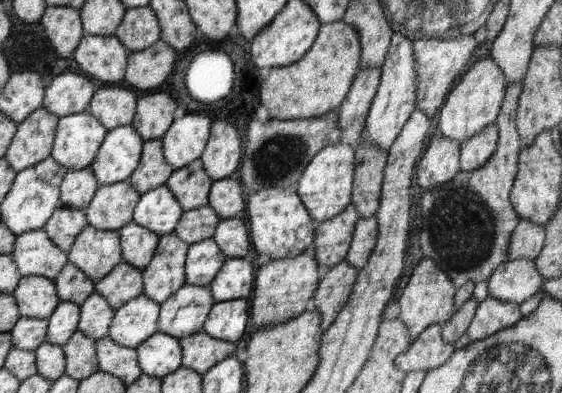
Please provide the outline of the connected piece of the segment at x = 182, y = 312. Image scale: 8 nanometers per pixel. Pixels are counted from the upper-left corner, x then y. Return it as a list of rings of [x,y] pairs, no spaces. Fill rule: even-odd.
[[[185,284],[160,304],[158,330],[178,339],[201,331],[213,303],[209,286]]]

